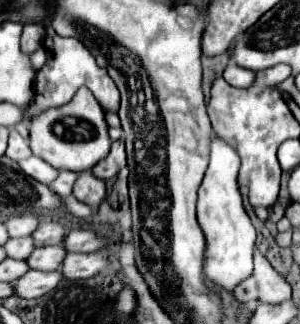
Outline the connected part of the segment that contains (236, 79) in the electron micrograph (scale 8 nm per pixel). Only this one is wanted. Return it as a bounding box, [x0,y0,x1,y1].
[223,63,255,89]

